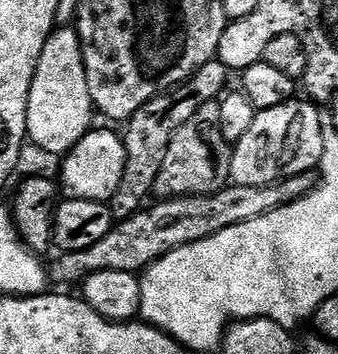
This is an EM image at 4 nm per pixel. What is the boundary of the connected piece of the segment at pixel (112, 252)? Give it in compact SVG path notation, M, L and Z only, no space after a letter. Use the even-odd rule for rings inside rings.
M310 171L290 176L287 180L278 180L276 184L241 186L232 183L211 196L181 196L155 202L159 204L152 203L146 210L133 214L127 220L118 221L115 227L109 230L109 234L93 242L89 250L56 255L55 265L50 265L49 268L50 279L54 283L56 280L59 284L78 285L86 280L89 274L101 270L142 273L149 265L156 264L165 254L181 246L204 240L229 226L261 218L273 210L297 202L302 196L308 196L315 189L316 183L316 173Z

